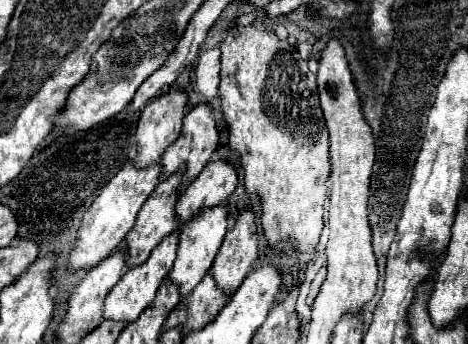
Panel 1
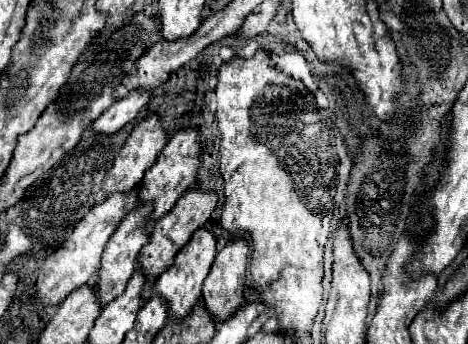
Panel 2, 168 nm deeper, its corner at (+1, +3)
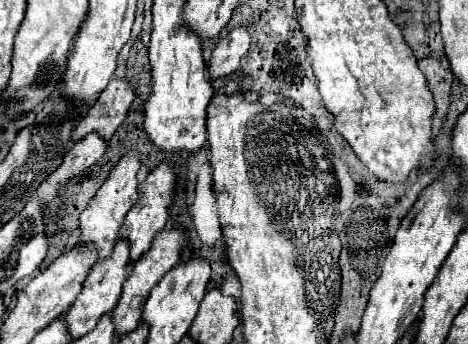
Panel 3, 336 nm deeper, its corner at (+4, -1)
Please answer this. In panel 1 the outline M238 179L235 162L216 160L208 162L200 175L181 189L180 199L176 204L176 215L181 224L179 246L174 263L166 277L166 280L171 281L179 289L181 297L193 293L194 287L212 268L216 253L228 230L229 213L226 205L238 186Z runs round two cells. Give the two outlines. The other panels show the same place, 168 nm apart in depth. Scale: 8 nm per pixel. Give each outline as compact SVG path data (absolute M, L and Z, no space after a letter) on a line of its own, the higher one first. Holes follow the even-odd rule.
M216 160L208 162L193 182L182 187L176 204L176 215L181 225L189 222L199 210L228 203L238 186L235 162Z
M221 203L211 208L205 207L179 228L180 237L177 255L175 255L174 263L167 274L166 280L171 281L179 289L181 297L187 297L193 293L194 287L202 281L202 278L205 278L205 275L212 268L216 253L228 230L229 213L226 205Z

